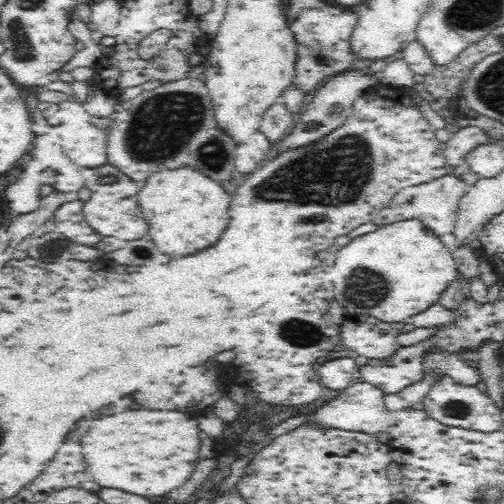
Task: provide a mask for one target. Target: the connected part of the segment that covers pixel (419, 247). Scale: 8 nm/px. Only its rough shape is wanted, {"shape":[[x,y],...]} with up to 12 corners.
{"shape":[[418,219],[338,248],[348,317],[405,321],[460,278]]}

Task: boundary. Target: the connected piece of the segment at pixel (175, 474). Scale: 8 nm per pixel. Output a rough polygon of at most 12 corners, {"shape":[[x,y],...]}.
{"shape":[[126,410],[80,444],[96,484],[164,496],[200,452],[192,416]]}

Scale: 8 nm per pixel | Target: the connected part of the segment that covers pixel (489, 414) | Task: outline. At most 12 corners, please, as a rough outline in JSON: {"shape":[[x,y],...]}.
{"shape":[[442,377],[421,399],[436,421],[498,430],[500,408],[475,386]]}

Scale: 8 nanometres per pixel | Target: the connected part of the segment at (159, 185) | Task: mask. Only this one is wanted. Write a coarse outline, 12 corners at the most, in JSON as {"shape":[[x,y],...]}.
{"shape":[[183,165],[133,199],[158,250],[190,254],[224,230],[231,196]]}

